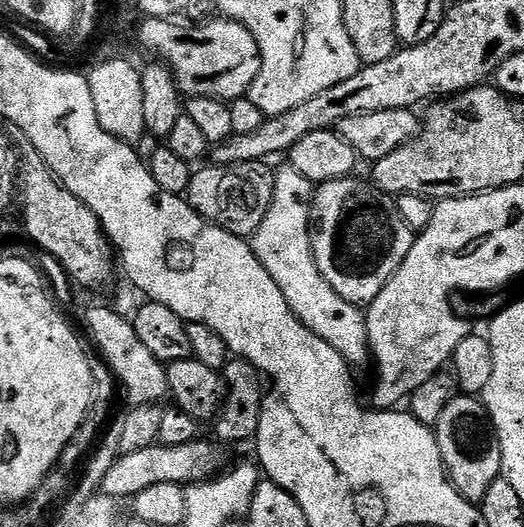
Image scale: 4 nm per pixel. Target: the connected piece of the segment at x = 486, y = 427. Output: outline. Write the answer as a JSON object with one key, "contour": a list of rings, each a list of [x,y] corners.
{"contour":[[[463,393],[449,398],[446,409],[442,409],[436,426],[438,453],[444,462],[444,472],[454,489],[466,501],[480,504],[486,497],[486,489],[502,475],[502,453],[496,441],[492,420],[488,418],[483,402],[479,398]]]}

